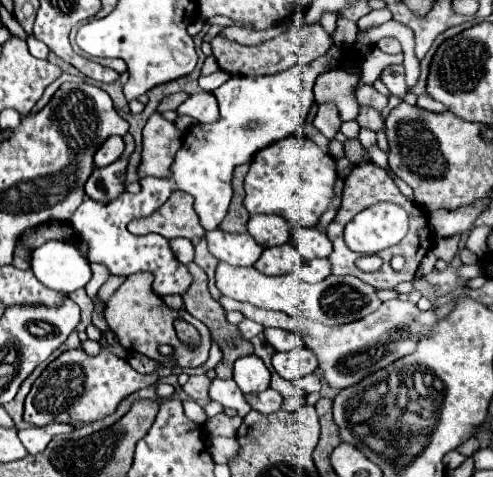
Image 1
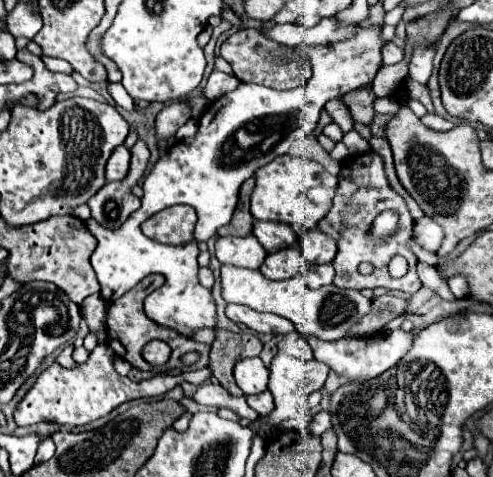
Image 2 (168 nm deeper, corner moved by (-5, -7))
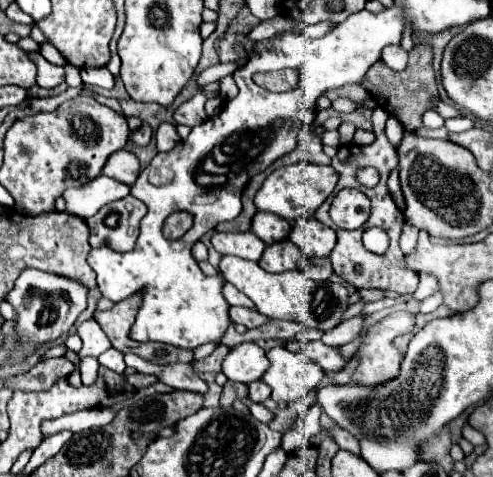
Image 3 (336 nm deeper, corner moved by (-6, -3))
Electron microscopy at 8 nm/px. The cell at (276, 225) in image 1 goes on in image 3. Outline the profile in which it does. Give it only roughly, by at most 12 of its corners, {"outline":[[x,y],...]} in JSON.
{"outline":[[255,213],[251,231],[271,245],[287,239],[291,223],[273,213]]}

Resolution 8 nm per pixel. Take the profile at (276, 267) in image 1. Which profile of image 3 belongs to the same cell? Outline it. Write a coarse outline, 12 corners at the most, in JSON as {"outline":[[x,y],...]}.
{"outline":[[291,239],[265,249],[259,265],[269,273],[295,269],[301,259]]}

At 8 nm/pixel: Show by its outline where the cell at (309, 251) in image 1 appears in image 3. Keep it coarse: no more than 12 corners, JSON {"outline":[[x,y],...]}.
{"outline":[[297,219],[289,239],[307,259],[329,257],[335,231]]}

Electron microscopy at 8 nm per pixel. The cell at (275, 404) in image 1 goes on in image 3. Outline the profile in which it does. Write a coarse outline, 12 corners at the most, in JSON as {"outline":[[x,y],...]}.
{"outline":[[263,381],[249,385],[249,399],[263,403],[271,389]]}

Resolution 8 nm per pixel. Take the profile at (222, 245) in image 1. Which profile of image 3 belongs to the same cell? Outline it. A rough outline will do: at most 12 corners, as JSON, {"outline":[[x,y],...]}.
{"outline":[[251,231],[215,233],[221,255],[257,261],[267,247]]}

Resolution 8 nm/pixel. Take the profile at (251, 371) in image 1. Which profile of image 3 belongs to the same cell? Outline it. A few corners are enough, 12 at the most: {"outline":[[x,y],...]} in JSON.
{"outline":[[241,343],[223,361],[229,381],[253,383],[269,369],[265,351]]}

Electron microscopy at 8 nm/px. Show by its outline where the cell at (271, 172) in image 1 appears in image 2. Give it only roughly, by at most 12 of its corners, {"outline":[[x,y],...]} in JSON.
{"outline":[[280,155],[256,171],[252,215],[314,229],[338,179]]}

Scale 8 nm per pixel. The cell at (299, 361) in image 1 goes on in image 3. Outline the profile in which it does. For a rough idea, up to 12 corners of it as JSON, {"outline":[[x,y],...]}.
{"outline":[[273,347],[263,381],[277,403],[317,391],[325,371],[285,347]]}

